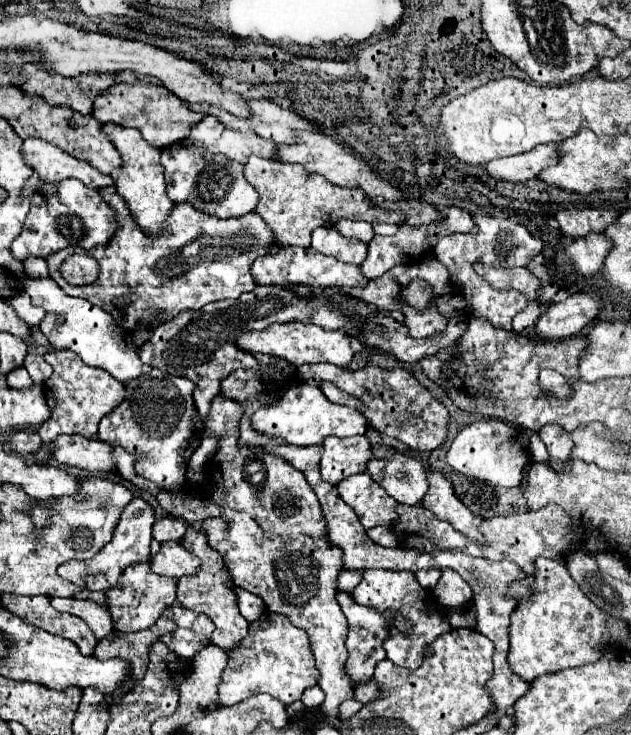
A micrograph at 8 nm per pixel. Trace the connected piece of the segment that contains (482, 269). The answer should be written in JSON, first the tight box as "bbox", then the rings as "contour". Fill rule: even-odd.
{"bbox":[475,263,541,301],"contour":[[[475,263],[475,271],[493,287],[493,289],[515,289],[519,291],[527,301],[537,301],[537,291],[541,287],[541,281],[529,271],[529,269],[495,269]]]}

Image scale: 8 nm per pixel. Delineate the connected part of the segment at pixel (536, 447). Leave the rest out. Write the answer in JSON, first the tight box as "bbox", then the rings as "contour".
{"bbox":[529,433,549,461],"contour":[[[533,433],[533,435],[531,435],[529,453],[531,453],[531,459],[533,459],[533,461],[545,461],[545,459],[549,459],[547,447],[545,447],[545,443],[541,441],[541,437],[539,437],[537,433]]]}

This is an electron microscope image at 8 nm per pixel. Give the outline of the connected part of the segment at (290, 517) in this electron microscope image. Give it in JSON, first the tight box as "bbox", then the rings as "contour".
{"bbox":[201,393,353,717],"contour":[[[221,393],[213,397],[205,421],[205,431],[217,439],[211,501],[223,509],[249,513],[263,527],[265,535],[257,545],[239,547],[237,539],[229,533],[225,519],[207,519],[201,527],[207,531],[209,545],[223,555],[237,587],[259,595],[269,611],[287,615],[295,627],[307,631],[315,665],[321,673],[319,687],[325,693],[321,711],[325,717],[339,717],[339,705],[353,699],[353,685],[345,669],[347,619],[335,599],[337,575],[343,567],[343,551],[329,545],[325,539],[325,517],[305,475],[293,469],[283,457],[267,455],[263,449],[251,449],[249,445],[239,445],[241,415],[241,403]]]}

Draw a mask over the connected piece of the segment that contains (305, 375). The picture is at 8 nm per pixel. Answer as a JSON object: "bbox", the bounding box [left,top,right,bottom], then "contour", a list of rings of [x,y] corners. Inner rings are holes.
{"bbox":[297,363,449,451],"contour":[[[313,363],[297,367],[297,375],[313,387],[321,387],[321,383],[327,381],[343,393],[355,397],[361,403],[369,425],[373,425],[381,435],[405,443],[413,451],[433,451],[447,439],[449,411],[405,369],[381,369],[367,365],[359,371],[349,371],[329,363]]]}

